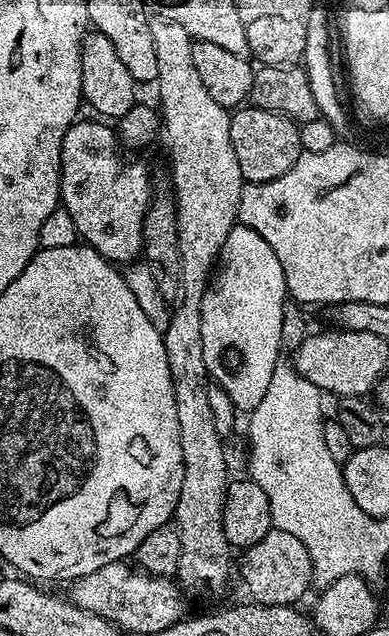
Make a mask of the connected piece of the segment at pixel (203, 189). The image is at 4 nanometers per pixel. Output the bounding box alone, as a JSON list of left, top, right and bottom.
[150,18,246,588]

